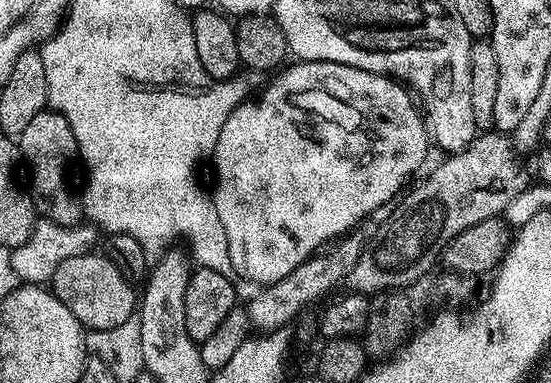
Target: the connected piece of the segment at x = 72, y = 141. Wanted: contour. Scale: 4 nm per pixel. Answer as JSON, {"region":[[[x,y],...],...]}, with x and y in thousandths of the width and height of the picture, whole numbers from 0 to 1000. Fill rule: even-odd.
{"region":[[[89,282],[76,287],[45,329],[44,345],[31,352],[29,368],[38,420],[54,441],[51,504],[62,527],[64,551],[74,567],[85,569],[89,580],[100,580],[111,590],[143,587],[152,569],[152,540],[143,499],[140,493],[134,499],[134,486],[127,478],[127,452],[134,444],[134,423],[138,433],[143,420],[142,379],[138,355],[131,355],[131,334],[123,334],[123,313],[116,313],[116,303],[109,303],[100,287]]]}

